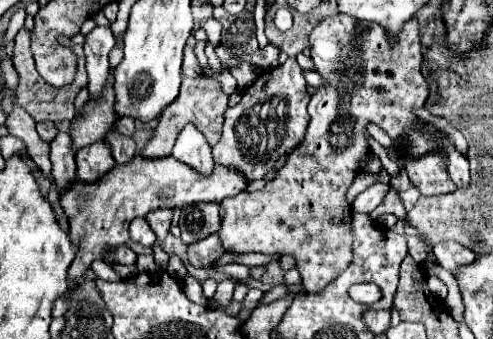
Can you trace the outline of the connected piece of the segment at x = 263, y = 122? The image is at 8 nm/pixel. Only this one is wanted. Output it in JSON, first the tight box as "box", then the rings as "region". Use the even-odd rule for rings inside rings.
{"box":[213,57,309,181],"region":[[[289,57],[283,65],[259,75],[257,81],[245,89],[241,101],[225,111],[223,135],[213,147],[215,163],[233,167],[247,181],[263,179],[275,167],[277,159],[297,147],[305,135],[309,123],[309,95],[305,87],[303,69],[297,65],[295,57]]]}

